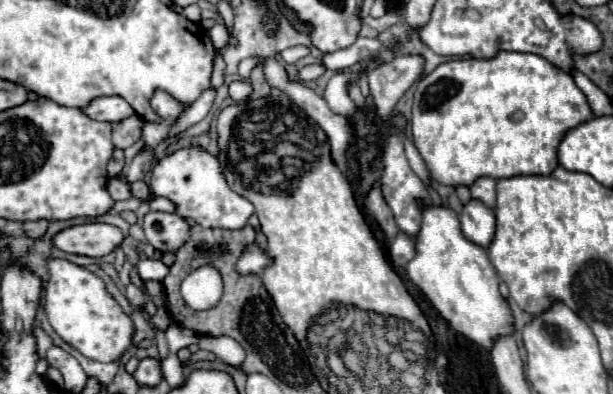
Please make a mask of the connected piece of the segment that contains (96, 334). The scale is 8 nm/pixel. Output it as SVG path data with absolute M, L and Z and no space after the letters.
M52 258L48 264L50 278L44 292L44 312L54 332L86 358L98 362L118 360L132 344L134 326L130 316L126 316L118 302L106 292L104 282L86 268L60 258Z

